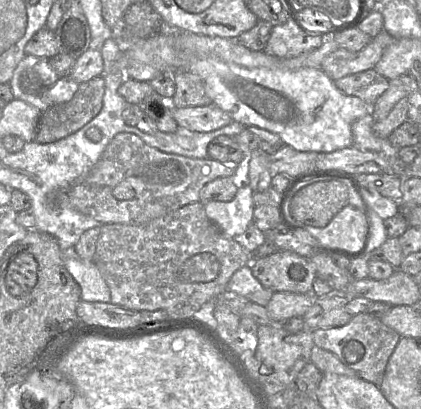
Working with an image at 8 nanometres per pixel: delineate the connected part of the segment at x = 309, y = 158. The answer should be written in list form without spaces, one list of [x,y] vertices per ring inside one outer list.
[[[285,145],[274,153],[267,153],[267,168],[270,175],[284,174],[293,177],[312,170],[331,172],[318,165],[319,155],[309,152],[298,151]]]

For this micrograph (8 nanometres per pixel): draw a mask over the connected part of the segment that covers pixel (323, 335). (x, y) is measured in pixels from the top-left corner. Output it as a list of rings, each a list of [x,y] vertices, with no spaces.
[[[368,312],[359,313],[342,326],[312,331],[314,345],[332,352],[359,377],[379,386],[383,380],[387,363],[401,336],[386,326],[381,319]]]

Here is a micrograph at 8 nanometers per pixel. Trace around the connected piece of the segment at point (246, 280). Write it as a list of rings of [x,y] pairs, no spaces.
[[[250,265],[241,267],[231,276],[227,289],[264,307],[268,305],[274,293],[254,277]]]

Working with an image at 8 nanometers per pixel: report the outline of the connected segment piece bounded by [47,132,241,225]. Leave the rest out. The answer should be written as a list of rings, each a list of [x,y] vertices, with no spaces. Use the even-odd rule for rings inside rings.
[[[123,132],[113,137],[97,163],[85,174],[69,186],[50,192],[48,204],[52,209],[72,208],[100,224],[140,225],[200,201],[200,191],[205,184],[216,178],[237,177],[240,169],[210,158],[165,153],[136,135]],[[123,181],[132,186],[133,198],[118,200],[113,196],[113,189]]]

